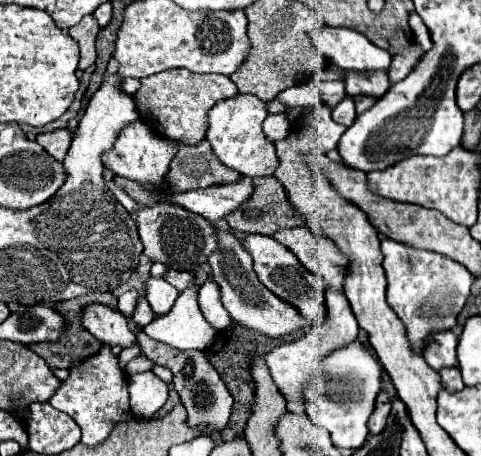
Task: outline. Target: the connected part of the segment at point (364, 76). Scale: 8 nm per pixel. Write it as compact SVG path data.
M346 71L346 93L350 97L360 95L360 93L368 93L374 97L382 97L386 93L386 89L390 89L390 83L386 79L384 71Z

